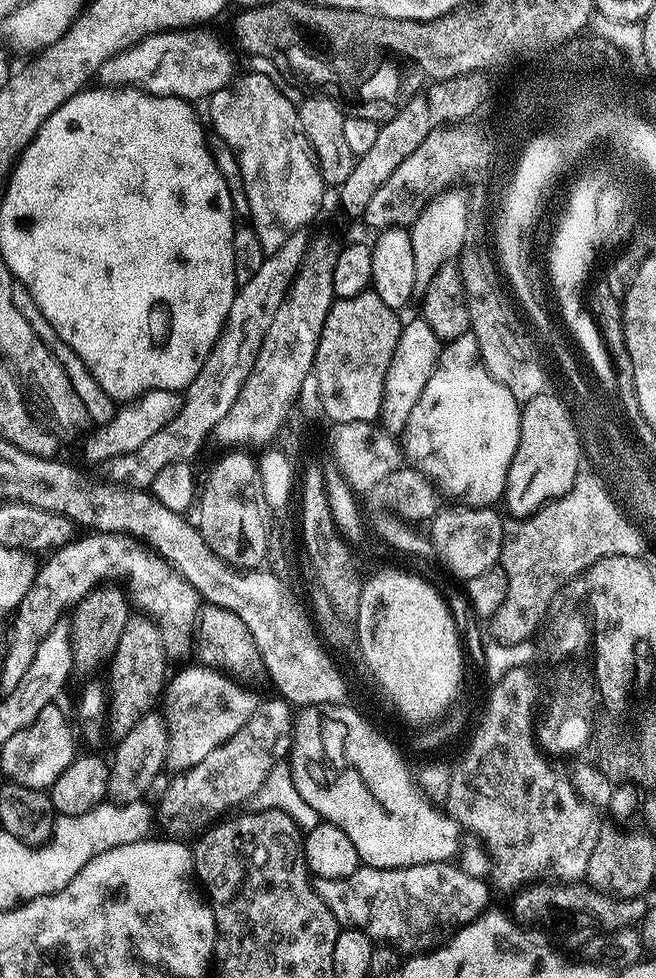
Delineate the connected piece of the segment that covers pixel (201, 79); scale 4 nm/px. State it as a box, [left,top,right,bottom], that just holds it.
[99,30,234,102]

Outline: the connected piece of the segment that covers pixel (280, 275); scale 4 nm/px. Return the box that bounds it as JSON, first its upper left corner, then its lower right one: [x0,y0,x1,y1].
[104,229,309,490]

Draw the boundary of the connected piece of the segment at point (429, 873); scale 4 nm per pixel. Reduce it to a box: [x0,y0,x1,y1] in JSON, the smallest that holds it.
[312,862,491,954]

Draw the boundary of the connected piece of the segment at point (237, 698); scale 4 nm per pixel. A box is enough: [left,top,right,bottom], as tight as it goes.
[162,666,258,774]

